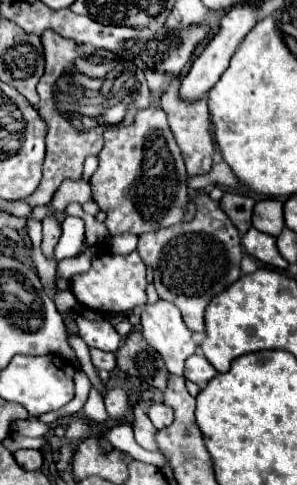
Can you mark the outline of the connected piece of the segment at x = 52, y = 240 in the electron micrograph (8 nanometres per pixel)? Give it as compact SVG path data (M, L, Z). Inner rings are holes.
M48 214L44 220L42 220L42 226L44 226L44 232L42 232L42 254L46 258L54 258L54 248L58 244L58 238L60 238L60 222L54 214Z

